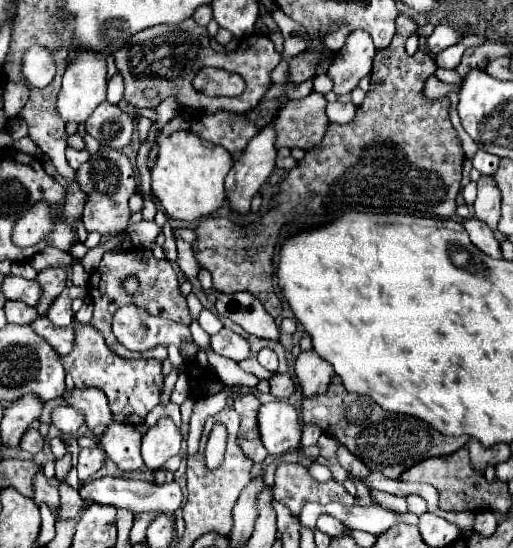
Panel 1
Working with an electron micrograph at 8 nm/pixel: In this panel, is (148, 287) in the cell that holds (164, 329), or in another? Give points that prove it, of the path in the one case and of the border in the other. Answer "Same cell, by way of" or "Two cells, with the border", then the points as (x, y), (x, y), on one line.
Two cells, with the border (136, 353), (125, 348), (113, 334), (112, 319), (119, 308), (132, 304), (147, 309), (151, 315), (173, 321)

